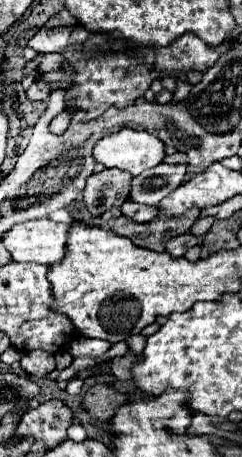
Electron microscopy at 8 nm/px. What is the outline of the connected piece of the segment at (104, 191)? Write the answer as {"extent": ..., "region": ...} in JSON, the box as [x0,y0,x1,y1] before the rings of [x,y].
{"extent":[83,169,131,217],"region":[[[105,169],[87,179],[83,203],[93,217],[101,217],[111,207],[121,207],[127,201],[127,183],[131,175],[119,169]]]}

